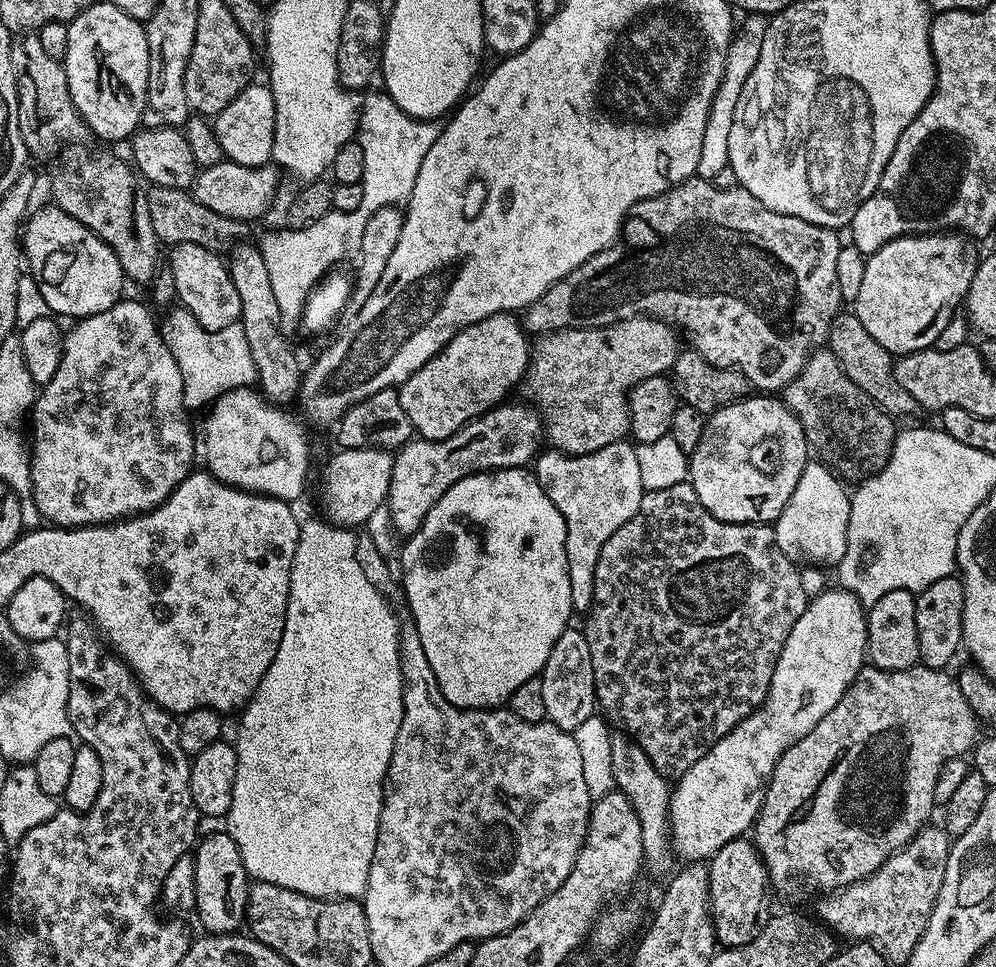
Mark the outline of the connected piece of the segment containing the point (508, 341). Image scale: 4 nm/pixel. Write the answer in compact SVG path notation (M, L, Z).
M499 312L466 326L438 355L399 385L402 410L406 410L417 437L450 438L464 424L505 403L504 395L523 381L530 359L530 336L514 317L512 312Z

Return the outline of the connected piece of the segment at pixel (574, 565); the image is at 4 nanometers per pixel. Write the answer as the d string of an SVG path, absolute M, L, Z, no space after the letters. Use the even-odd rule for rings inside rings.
M628 442L602 446L602 450L581 456L547 451L541 451L535 457L534 475L566 522L566 566L570 574L572 610L573 613L584 614L592 606L594 570L598 566L602 546L606 546L610 534L614 534L618 526L634 518L644 497L638 454Z

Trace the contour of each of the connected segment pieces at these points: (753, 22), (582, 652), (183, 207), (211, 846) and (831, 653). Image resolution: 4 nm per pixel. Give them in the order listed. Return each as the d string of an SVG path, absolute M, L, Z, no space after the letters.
M748 14L743 17L744 29L737 31L732 37L732 45L728 48L726 66L722 74L722 82L716 91L714 102L710 106L710 114L706 118L706 134L702 138L702 158L698 158L696 176L701 180L713 181L715 174L721 170L720 164L728 164L730 150L730 126L734 122L734 110L738 106L738 98L742 94L742 86L746 78L754 70L754 62L758 62L758 54L762 50L762 38L766 20L760 14Z
M569 626L564 629L564 633L554 642L554 650L550 650L550 658L546 658L544 671L539 677L546 702L547 723L558 726L563 732L575 733L576 728L586 722L586 718L597 715L590 646L579 627Z
M152 186L147 189L146 195L150 206L150 222L154 226L154 234L158 234L161 245L194 242L196 246L220 254L223 253L223 248L231 249L243 237L240 235L243 234L245 225L241 221L216 214L209 206L204 206L196 200L191 191L170 186Z
M226 830L212 832L204 841L202 840L194 848L196 858L194 866L194 878L196 879L195 915L200 915L205 933L239 933L243 929L240 927L245 927L246 924L248 889L250 887L250 877L242 862L242 854L238 854L238 846Z
M843 590L835 591L836 592L824 592L821 596L813 595L808 609L802 614L802 618L798 618L798 622L794 622L794 630L790 630L790 638L786 638L786 646L778 658L778 666L774 666L774 678L772 679L772 685L770 686L768 696L765 698L764 703L745 718L734 731L722 737L701 760L694 762L694 766L690 766L690 770L686 770L683 776L675 781L674 787L671 789L668 820L671 828L671 846L679 859L681 856L681 861L707 861L715 852L722 850L722 846L726 846L726 842L741 839L741 837L747 833L744 831L746 831L747 828L749 831L749 829L753 827L756 817L760 814L760 805L764 803L766 778L772 775L774 766L779 762L780 756L789 746L797 744L806 734L810 734L810 730L814 730L814 726L818 726L818 722L822 722L822 718L826 718L826 714L830 714L830 710L834 710L834 706L838 706L840 699L848 693L849 684L853 684L853 682L856 681L856 676L859 674L861 668L865 667L866 649L868 646L868 618L865 605L860 604L858 598L852 592L845 592Z

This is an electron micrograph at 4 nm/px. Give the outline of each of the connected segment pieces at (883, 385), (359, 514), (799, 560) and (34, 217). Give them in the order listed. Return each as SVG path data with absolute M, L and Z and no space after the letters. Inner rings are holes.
M844 310L835 316L826 344L838 358L846 378L850 378L850 382L870 394L872 401L889 416L901 418L900 416L908 416L912 411L917 411L918 405L914 398L910 398L910 390L906 390L898 382L893 353L886 351L851 311Z
M340 448L328 460L324 468L324 512L331 523L349 530L358 526L364 526L370 514L386 504L388 499L388 487L392 477L393 453L383 452L381 448L363 448L362 450L350 450Z
M808 463L802 470L802 478L798 478L798 486L794 486L794 494L790 494L790 502L786 502L782 514L774 522L776 545L782 554L786 554L797 565L836 566L846 554L846 534L852 502L849 489L840 485L839 478L827 463Z
M49 206L35 212L36 209L22 228L22 256L27 271L29 268L36 279L41 298L48 303L47 311L57 317L83 318L98 314L121 299L120 263L110 246L60 208Z

